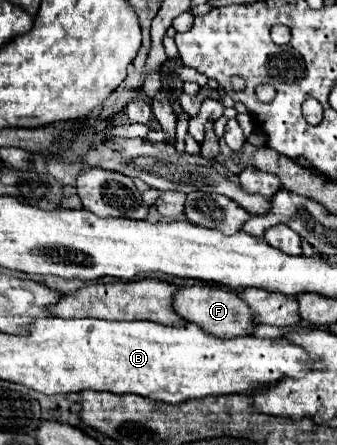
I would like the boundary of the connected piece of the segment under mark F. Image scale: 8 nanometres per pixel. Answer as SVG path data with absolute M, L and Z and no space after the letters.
M183 286L173 300L173 308L187 322L199 324L203 330L217 334L219 338L235 338L235 336L251 336L257 322L253 322L253 310L245 308L241 298L237 298L235 290L215 288L215 286Z

